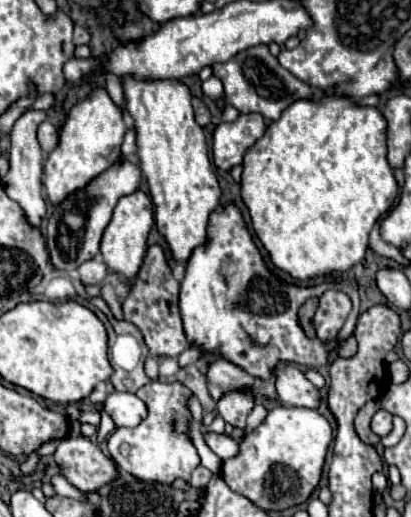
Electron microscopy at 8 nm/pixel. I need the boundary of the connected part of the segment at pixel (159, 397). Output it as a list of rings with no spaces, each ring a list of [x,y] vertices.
[[[152,381],[136,393],[148,405],[148,417],[134,429],[118,427],[108,439],[108,451],[114,463],[130,475],[152,483],[174,483],[174,479],[190,481],[190,473],[200,465],[200,457],[188,437],[190,411],[186,409],[186,397],[190,391],[182,383]]]

